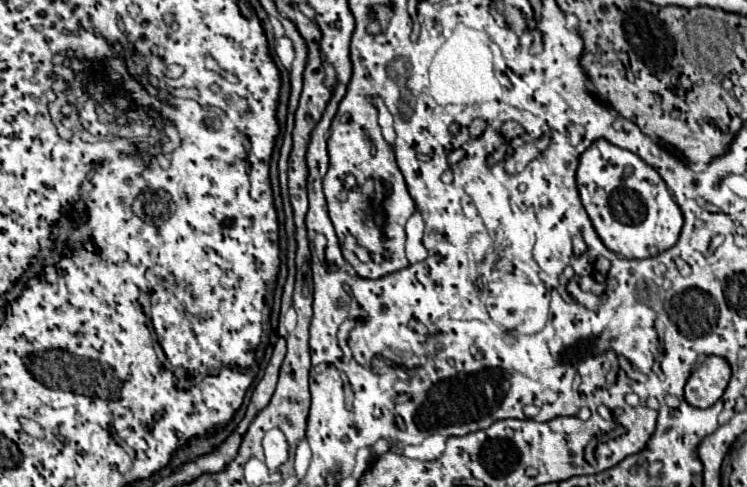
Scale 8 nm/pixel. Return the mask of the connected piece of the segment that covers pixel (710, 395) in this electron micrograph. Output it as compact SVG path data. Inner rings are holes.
M708 356L686 382L684 388L686 402L696 408L712 406L726 390L728 380L730 380L728 362L718 356Z

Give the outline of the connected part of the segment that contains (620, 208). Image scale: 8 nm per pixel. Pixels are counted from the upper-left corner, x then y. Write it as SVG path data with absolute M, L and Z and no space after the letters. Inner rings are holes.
M598 138L592 142L590 148L586 148L580 154L578 170L576 170L576 184L578 184L578 194L582 200L582 206L586 214L592 220L592 226L604 246L616 254L622 254L622 258L650 258L656 256L668 248L672 248L680 236L682 230L682 212L674 198L670 196L666 182L660 178L660 174L648 166L640 156L636 156L630 150L618 148L612 142ZM622 170L632 170L630 174L622 174Z

